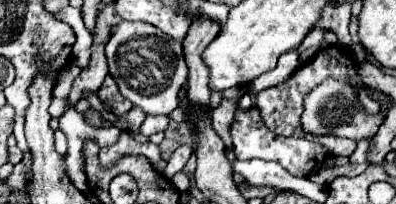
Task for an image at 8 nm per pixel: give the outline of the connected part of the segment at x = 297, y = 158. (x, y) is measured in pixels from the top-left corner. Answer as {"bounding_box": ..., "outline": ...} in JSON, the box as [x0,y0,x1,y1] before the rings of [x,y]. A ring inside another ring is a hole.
{"bounding_box":[232,108,326,176],"outline":[[[250,108],[250,110],[236,110],[236,116],[234,116],[234,124],[232,124],[232,150],[236,154],[238,160],[252,160],[252,158],[260,158],[260,160],[272,160],[272,162],[278,162],[282,168],[286,168],[292,176],[308,176],[310,172],[316,169],[312,169],[314,162],[320,162],[324,160],[326,156],[326,148],[322,144],[316,144],[316,142],[308,142],[304,138],[286,138],[286,136],[276,136],[274,132],[270,132],[262,122],[260,122],[260,114],[256,108]]]}

